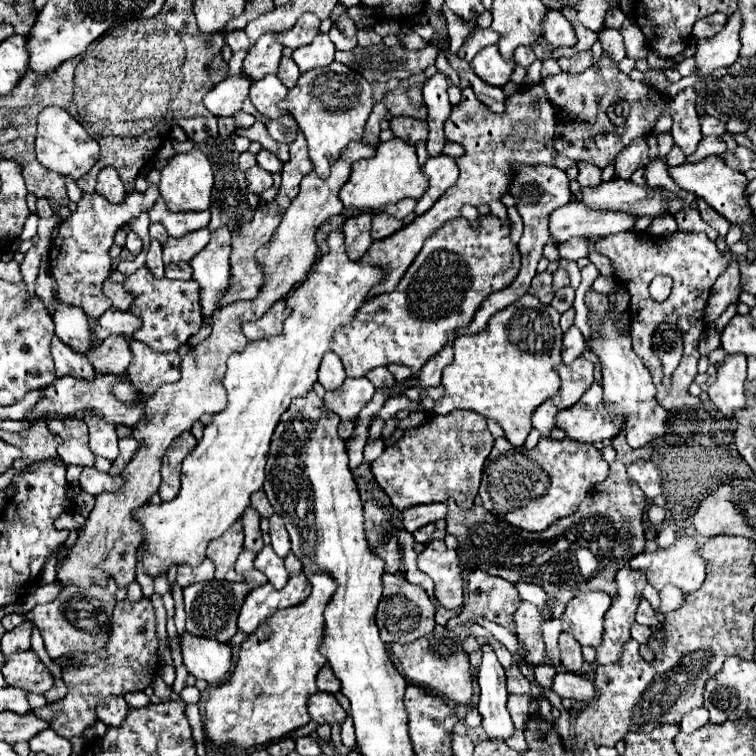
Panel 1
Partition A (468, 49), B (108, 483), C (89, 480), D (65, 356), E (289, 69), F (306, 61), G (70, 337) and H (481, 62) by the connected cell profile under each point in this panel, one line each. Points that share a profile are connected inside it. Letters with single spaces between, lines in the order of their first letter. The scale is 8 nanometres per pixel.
A
B C
D
E
F
G
H

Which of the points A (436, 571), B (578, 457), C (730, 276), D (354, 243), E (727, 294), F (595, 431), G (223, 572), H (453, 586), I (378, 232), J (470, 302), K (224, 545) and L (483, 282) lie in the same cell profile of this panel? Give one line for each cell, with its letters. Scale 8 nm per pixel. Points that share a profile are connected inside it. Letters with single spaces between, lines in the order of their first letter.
A H
B
C E
D
F
G K
I
J L

